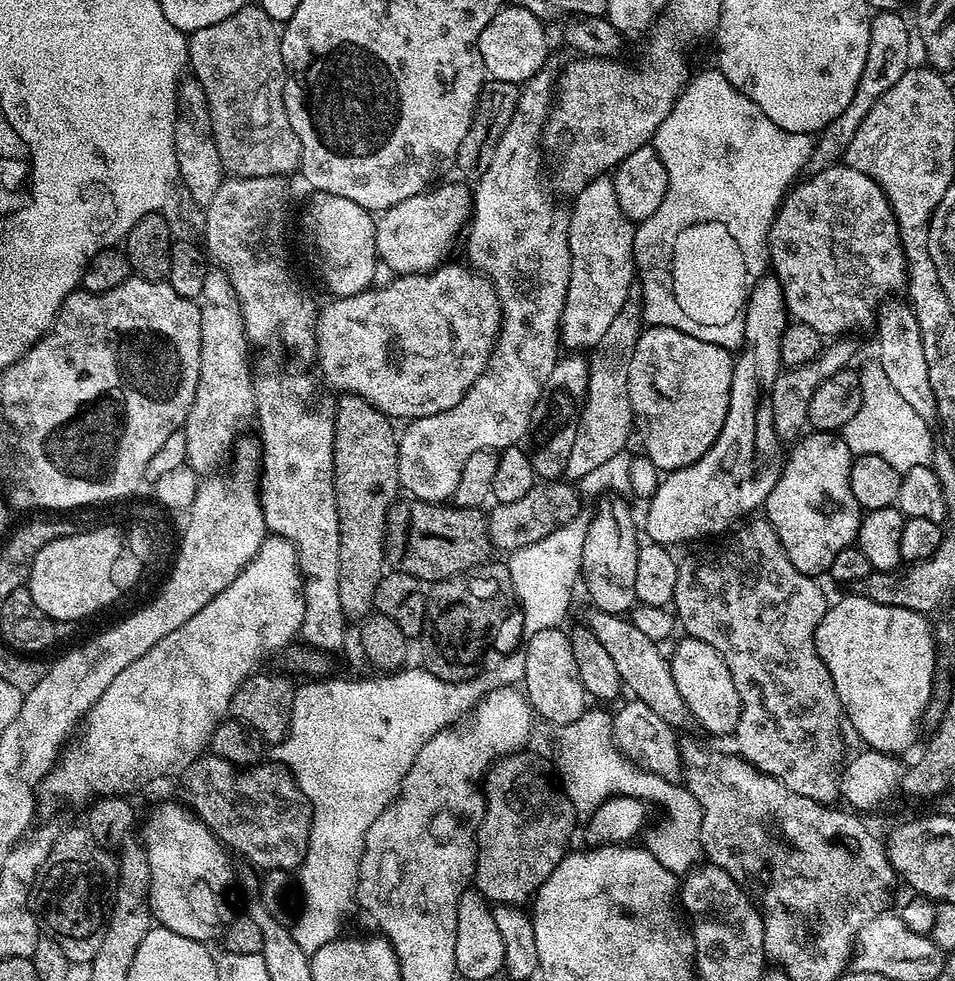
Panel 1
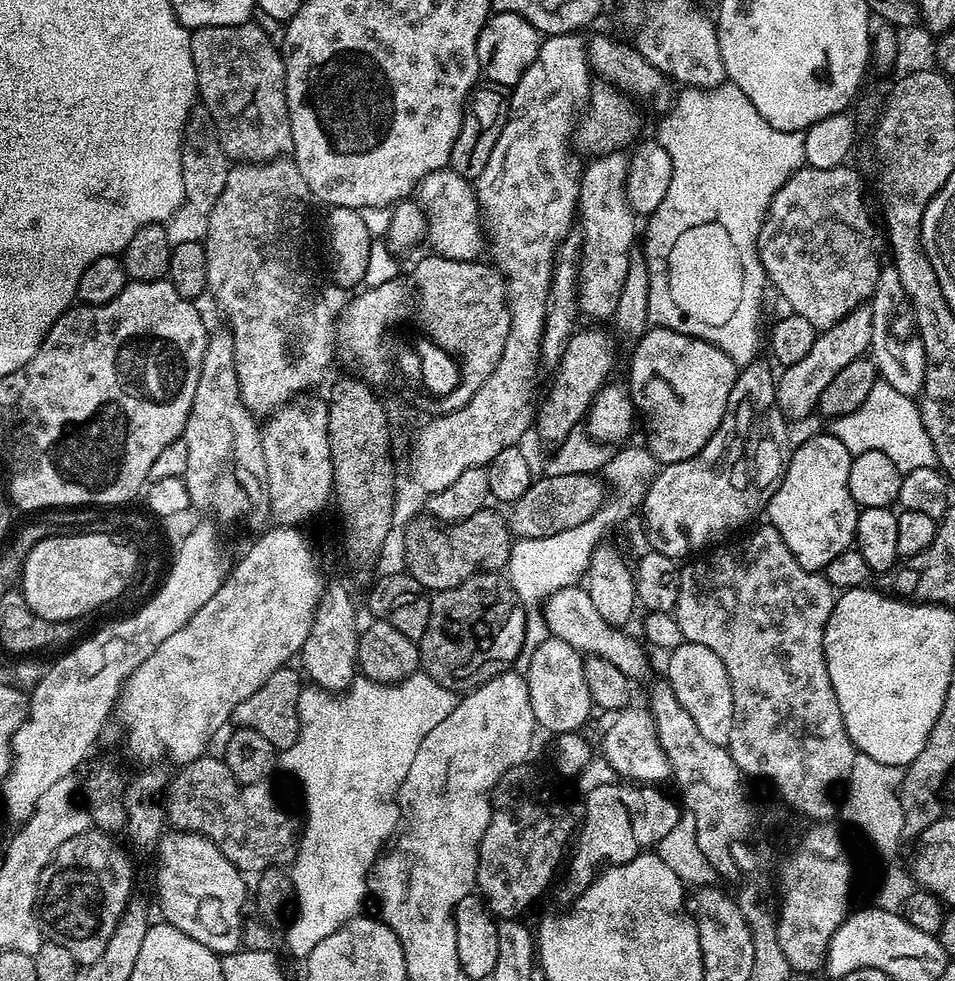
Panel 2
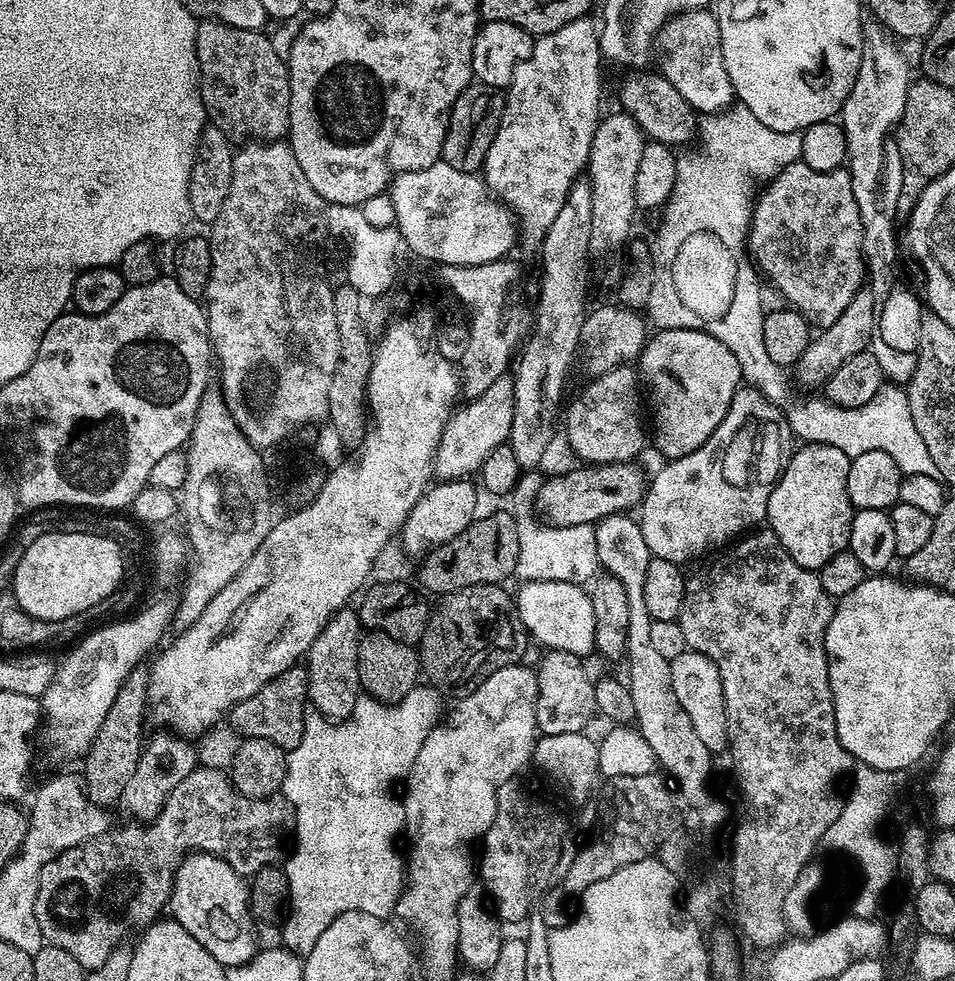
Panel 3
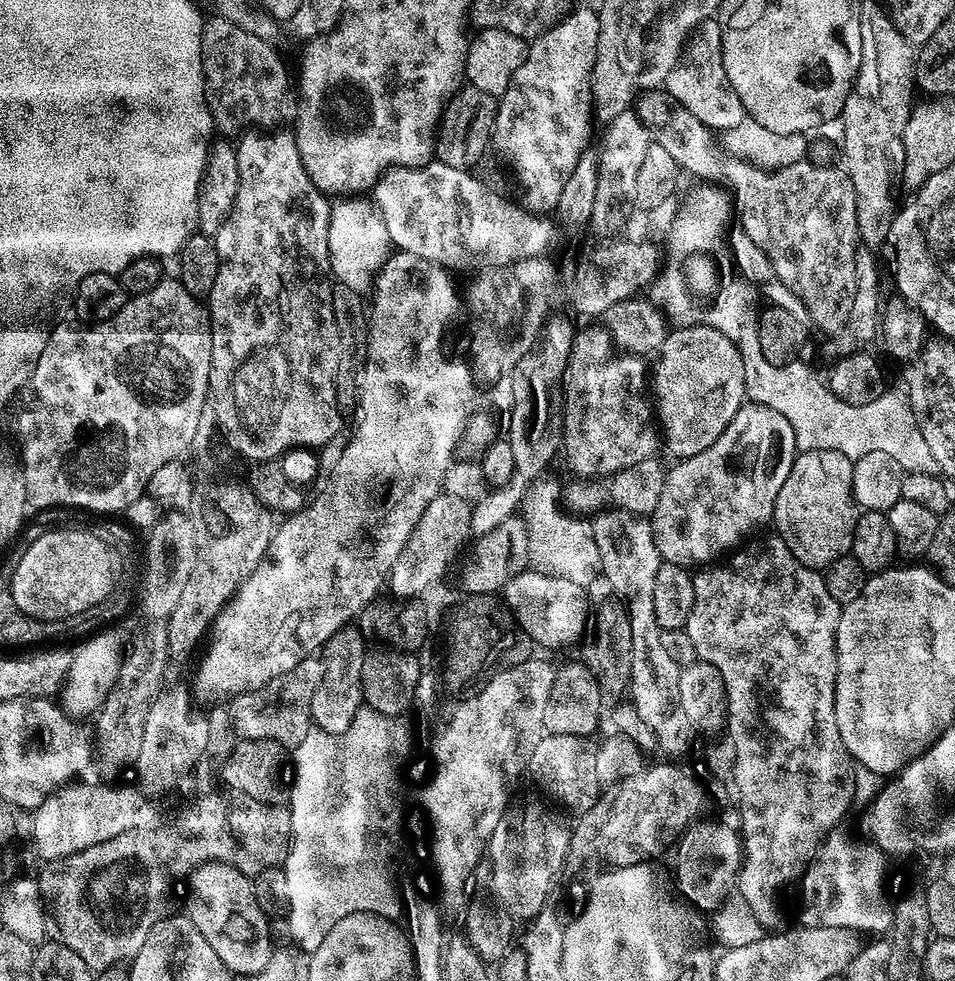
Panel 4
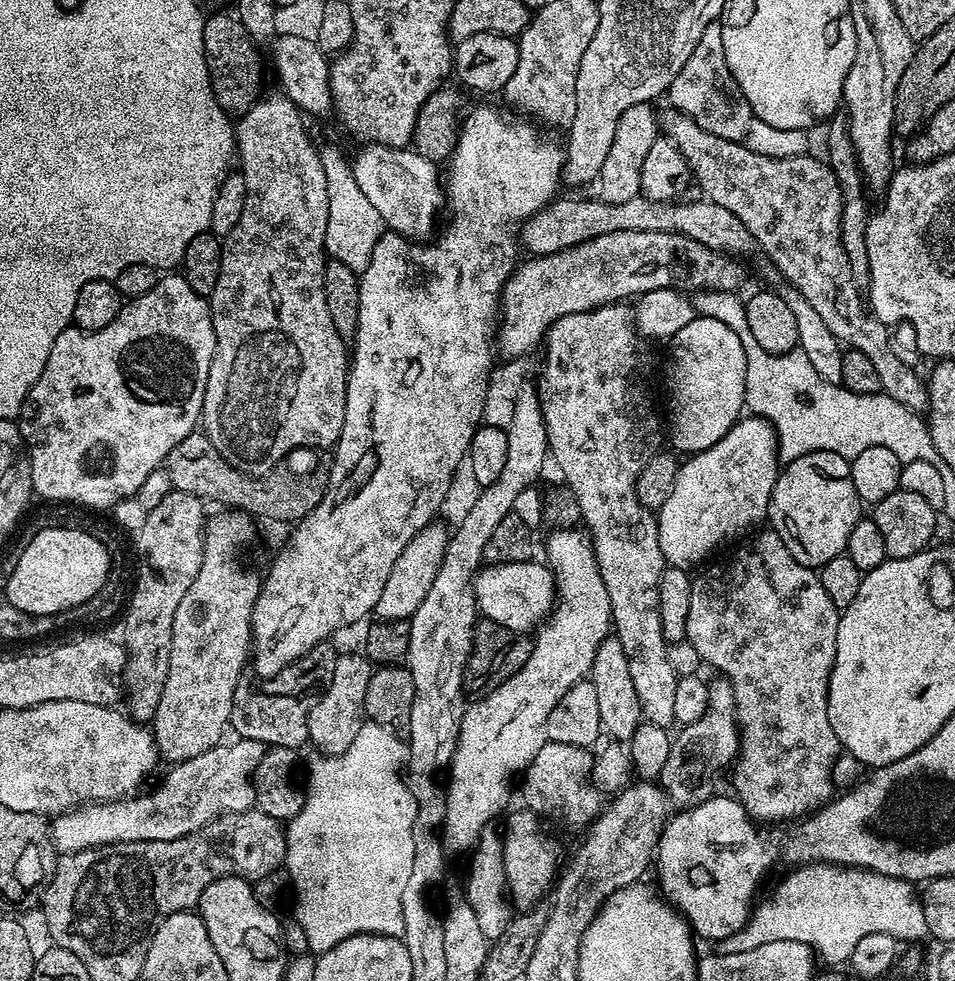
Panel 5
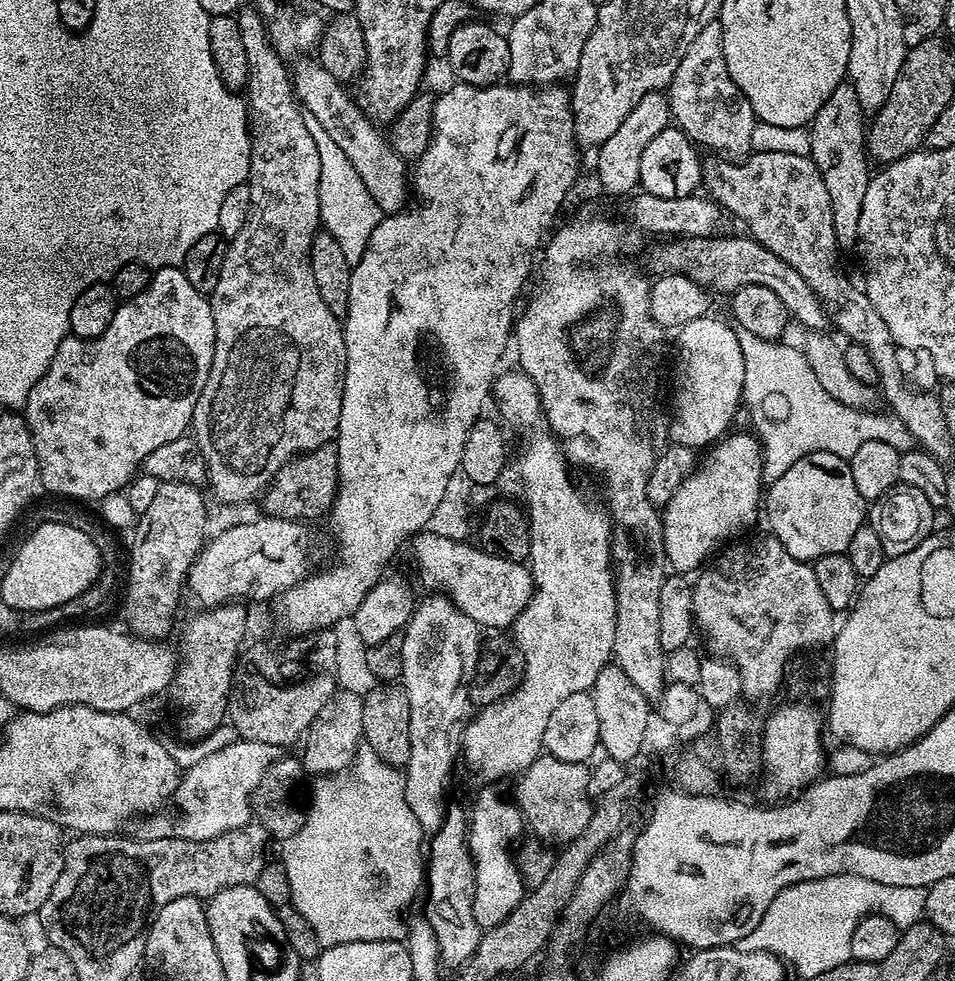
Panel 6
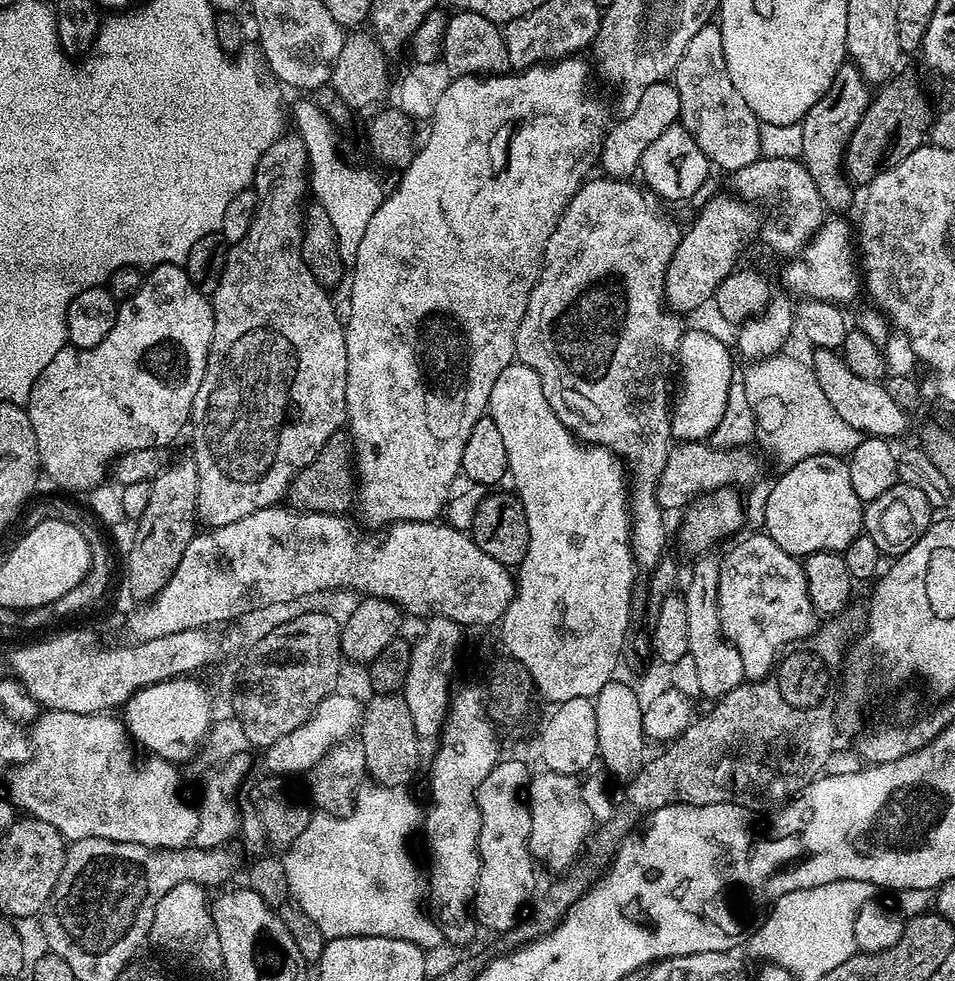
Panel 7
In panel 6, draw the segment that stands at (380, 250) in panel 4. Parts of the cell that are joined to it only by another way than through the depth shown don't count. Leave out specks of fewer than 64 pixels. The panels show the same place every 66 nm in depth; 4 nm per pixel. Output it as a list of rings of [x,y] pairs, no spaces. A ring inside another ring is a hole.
[[[304,111],[302,119],[306,122],[306,130],[310,130],[311,136],[314,137],[314,146],[318,146],[318,200],[323,231],[329,232],[338,241],[338,246],[342,246],[342,254],[346,254],[346,262],[354,265],[362,258],[366,242],[370,242],[370,234],[374,234],[374,226],[378,226],[382,218],[382,211],[378,202],[366,190],[365,183],[346,158],[345,152],[330,138],[325,127],[308,111]]]

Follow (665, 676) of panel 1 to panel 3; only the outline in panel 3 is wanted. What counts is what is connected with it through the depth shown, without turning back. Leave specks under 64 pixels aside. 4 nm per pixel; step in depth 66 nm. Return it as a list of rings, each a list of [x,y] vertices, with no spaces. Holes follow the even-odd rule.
[[[529,580],[515,593],[519,623],[548,650],[569,652],[581,658],[593,655],[596,646],[592,597],[581,585],[558,580]]]

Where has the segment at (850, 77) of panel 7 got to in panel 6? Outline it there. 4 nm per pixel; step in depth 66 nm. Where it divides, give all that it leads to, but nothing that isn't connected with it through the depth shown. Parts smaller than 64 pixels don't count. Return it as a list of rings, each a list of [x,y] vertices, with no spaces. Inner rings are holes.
[[[852,83],[840,84],[834,94],[822,102],[822,110],[818,110],[810,125],[810,146],[812,160],[818,166],[818,174],[822,174],[822,182],[826,182],[826,190],[830,193],[837,245],[841,249],[855,249],[862,200],[866,198],[866,186],[870,179],[870,160],[866,155],[866,113],[858,102],[858,94]]]

